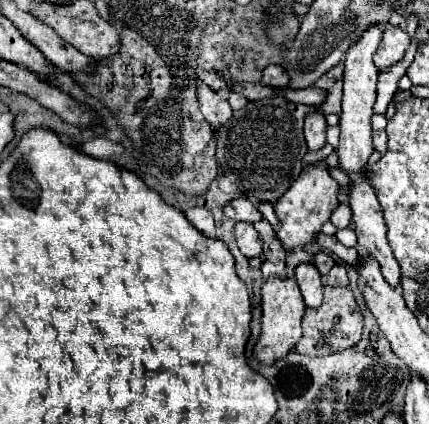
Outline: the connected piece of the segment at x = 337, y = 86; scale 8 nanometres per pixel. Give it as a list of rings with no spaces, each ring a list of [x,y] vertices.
[[[335,82],[331,86],[331,94],[329,94],[327,102],[321,106],[321,110],[325,114],[333,114],[333,112],[339,114],[339,110],[341,110],[341,82]]]

